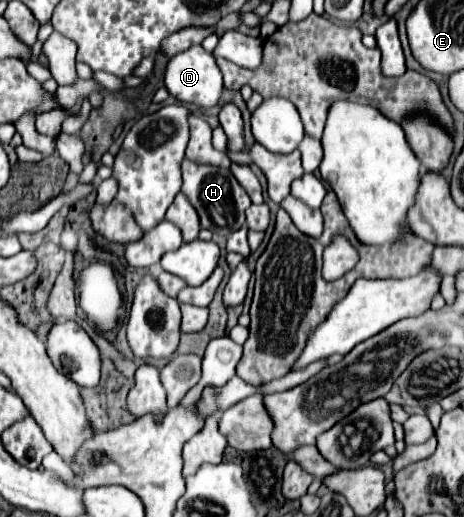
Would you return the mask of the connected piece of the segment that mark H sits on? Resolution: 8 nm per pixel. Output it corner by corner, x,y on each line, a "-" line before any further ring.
183,159
181,171
183,171
181,191
187,195
187,199
199,213
201,227
217,235
231,235
233,231
245,225
245,209
251,205
251,199
247,197
247,191
239,185
239,181
235,181
233,173
227,167
201,165
201,163

